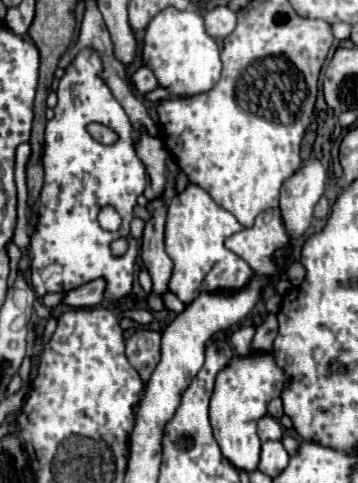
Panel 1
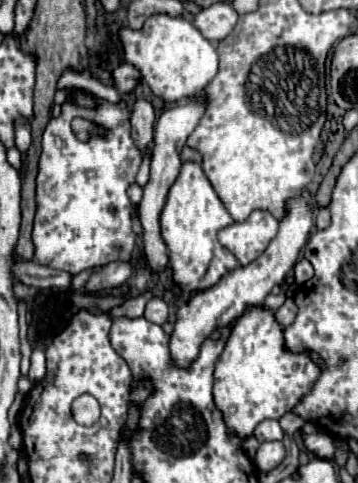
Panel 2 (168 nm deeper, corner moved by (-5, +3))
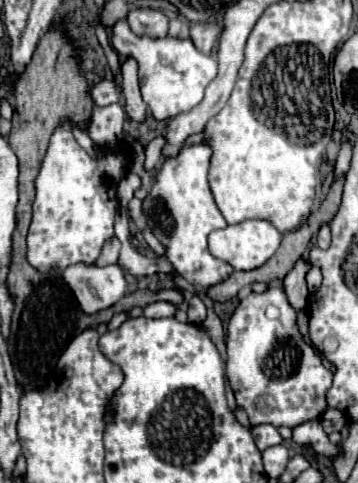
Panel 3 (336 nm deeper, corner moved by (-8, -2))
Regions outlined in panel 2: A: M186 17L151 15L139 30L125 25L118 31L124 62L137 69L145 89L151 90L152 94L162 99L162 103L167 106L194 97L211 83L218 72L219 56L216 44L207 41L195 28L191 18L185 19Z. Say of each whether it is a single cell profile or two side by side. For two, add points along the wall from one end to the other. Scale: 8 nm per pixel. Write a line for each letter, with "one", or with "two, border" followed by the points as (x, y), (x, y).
A: one

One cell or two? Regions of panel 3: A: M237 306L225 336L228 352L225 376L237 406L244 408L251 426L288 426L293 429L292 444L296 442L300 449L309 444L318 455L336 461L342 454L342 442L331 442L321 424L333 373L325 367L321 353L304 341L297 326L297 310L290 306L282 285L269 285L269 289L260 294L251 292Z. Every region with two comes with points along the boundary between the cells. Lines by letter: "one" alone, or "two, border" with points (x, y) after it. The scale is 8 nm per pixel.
A: two, border (320, 419), (308, 419), (292, 428)

